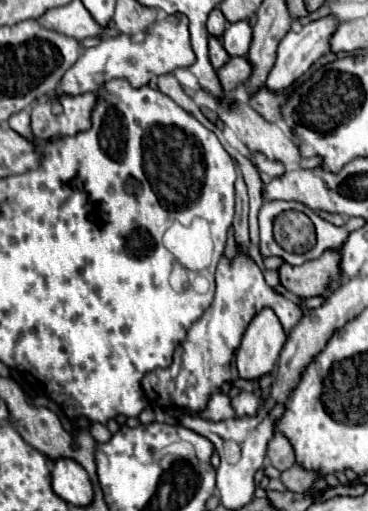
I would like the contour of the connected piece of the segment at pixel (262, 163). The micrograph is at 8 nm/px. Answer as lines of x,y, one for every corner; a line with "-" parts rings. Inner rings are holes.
254,153
254,159
256,159
256,167
258,167
262,173
270,175
270,177
276,177
276,175
284,173
284,165
280,165
280,163
276,163
276,161
268,161
268,159
264,159
260,153

